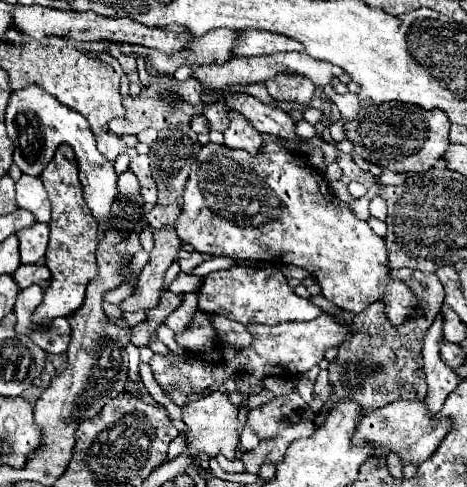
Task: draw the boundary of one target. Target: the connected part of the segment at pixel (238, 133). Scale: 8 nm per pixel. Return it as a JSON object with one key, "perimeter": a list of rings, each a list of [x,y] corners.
{"perimeter":[[[235,110],[229,112],[229,122],[231,122],[229,128],[223,132],[225,146],[233,148],[233,150],[247,150],[251,156],[259,154],[263,148],[263,138],[251,126],[251,122]]]}

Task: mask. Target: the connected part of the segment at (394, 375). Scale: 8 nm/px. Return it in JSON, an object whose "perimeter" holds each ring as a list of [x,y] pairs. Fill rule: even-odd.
{"perimeter":[[[409,268],[393,270],[393,278],[411,284],[417,298],[421,298],[421,308],[413,318],[409,318],[405,324],[393,328],[389,320],[385,320],[383,306],[371,304],[367,312],[355,314],[351,326],[353,326],[353,338],[345,338],[339,344],[339,354],[335,362],[329,364],[329,382],[335,394],[335,400],[331,396],[331,404],[337,404],[341,400],[353,400],[359,404],[359,410],[363,414],[383,408],[385,404],[391,404],[395,400],[423,400],[427,392],[425,374],[423,374],[423,338],[429,330],[429,324],[435,320],[435,316],[441,310],[443,304],[443,288],[435,274],[425,274]],[[369,318],[369,322],[367,322]]]}

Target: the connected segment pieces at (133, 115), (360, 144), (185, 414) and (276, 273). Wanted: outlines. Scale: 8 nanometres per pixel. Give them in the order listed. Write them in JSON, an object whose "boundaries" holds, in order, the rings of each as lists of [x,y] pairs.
{"boundaries":[[[[151,76],[149,88],[141,90],[141,94],[137,98],[123,100],[127,114],[121,120],[111,120],[109,128],[117,136],[123,136],[123,134],[139,134],[145,128],[161,130],[161,128],[167,128],[171,124],[191,124],[193,116],[203,114],[201,92],[203,92],[203,88],[201,88],[201,84],[197,84],[197,80],[179,82],[173,76],[169,76],[169,80],[165,80],[163,76]]],[[[385,102],[369,108],[361,108],[353,120],[343,124],[345,138],[353,144],[353,154],[377,164],[381,168],[389,168],[393,172],[415,172],[421,174],[445,154],[449,146],[449,120],[443,110],[421,110],[413,108],[413,104],[397,104]]],[[[211,392],[207,396],[203,396],[201,400],[189,402],[181,412],[181,420],[187,426],[187,430],[181,432],[185,446],[187,446],[185,452],[193,460],[197,460],[199,456],[215,458],[219,454],[223,454],[227,458],[239,458],[239,452],[237,452],[237,412],[239,412],[239,408],[235,404],[231,404],[229,398],[221,392]]],[[[233,266],[227,270],[211,272],[209,276],[205,276],[203,286],[199,288],[199,308],[241,324],[259,322],[269,326],[283,322],[307,322],[323,314],[323,310],[311,304],[311,300],[299,298],[289,288],[287,278],[277,266]]]]}

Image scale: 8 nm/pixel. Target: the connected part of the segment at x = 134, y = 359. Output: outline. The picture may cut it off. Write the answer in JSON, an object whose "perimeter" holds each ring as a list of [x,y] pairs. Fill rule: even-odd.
{"perimeter":[[[129,344],[127,352],[129,352],[129,380],[139,380],[139,350],[135,344]]]}

